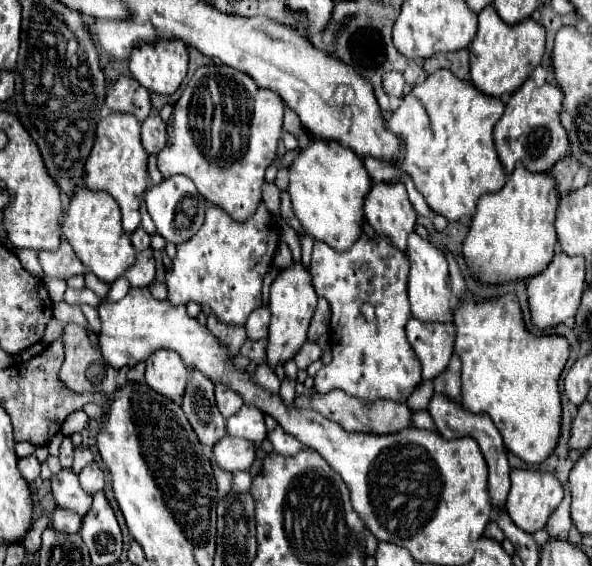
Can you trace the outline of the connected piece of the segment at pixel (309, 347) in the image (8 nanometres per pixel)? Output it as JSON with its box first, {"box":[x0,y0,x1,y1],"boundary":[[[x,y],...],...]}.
{"box":[295,341,321,369],"boundary":[[[307,341],[303,347],[301,347],[301,351],[295,355],[295,363],[297,363],[297,367],[299,369],[307,369],[313,361],[317,361],[321,357],[321,347],[317,345],[317,343],[311,343],[311,341]]]}

